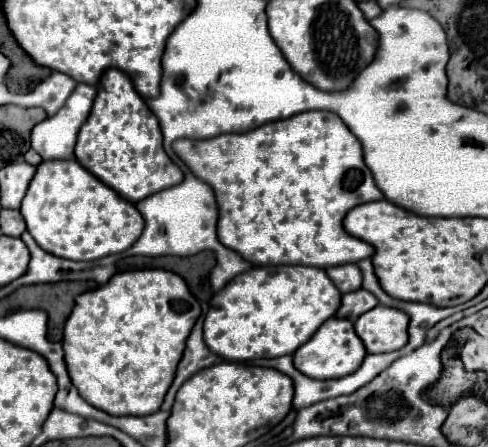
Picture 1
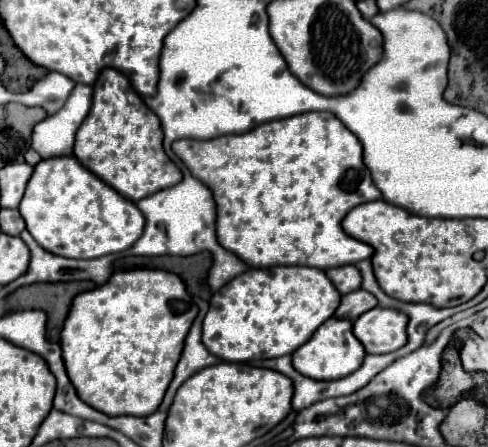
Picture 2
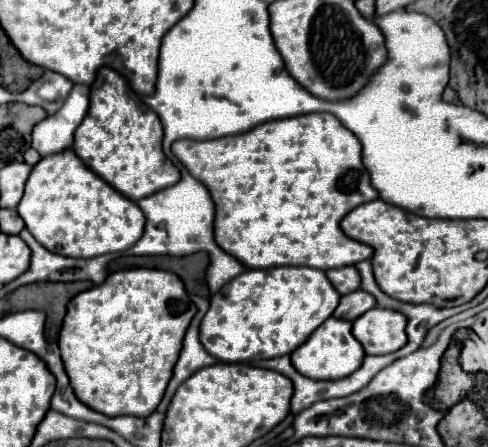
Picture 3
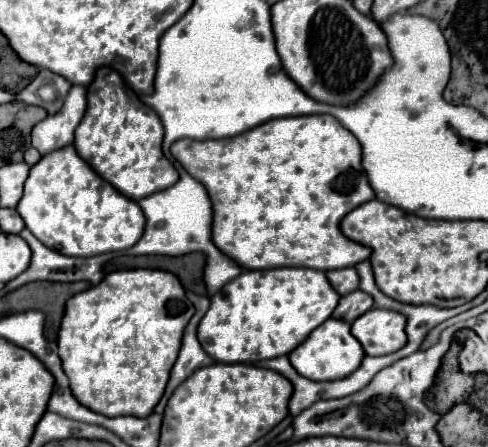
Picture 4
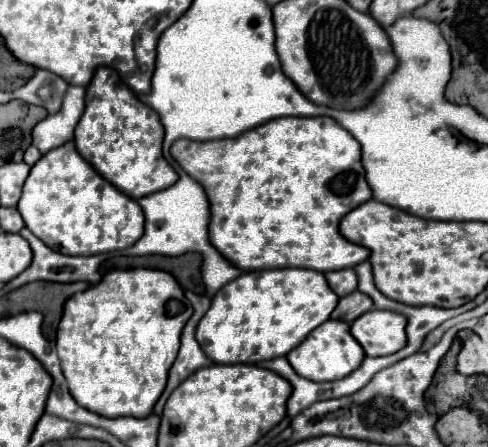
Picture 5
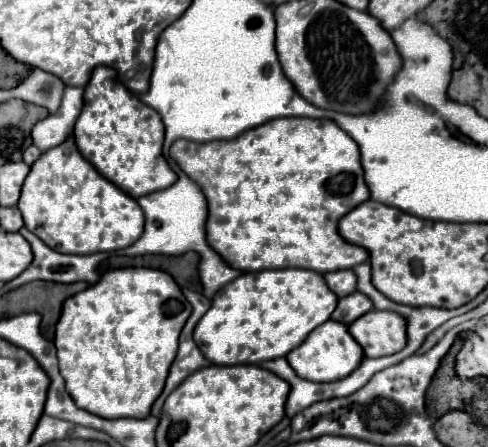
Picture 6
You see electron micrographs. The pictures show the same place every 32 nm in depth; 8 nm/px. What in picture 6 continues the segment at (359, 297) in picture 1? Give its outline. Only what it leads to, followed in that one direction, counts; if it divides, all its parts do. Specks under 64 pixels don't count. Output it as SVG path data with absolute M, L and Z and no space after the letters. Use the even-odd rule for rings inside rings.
M354 292L352 296L344 296L338 300L338 308L332 314L332 320L344 322L344 324L352 324L354 320L358 320L362 314L372 310L372 302L368 296L364 296L362 292Z

